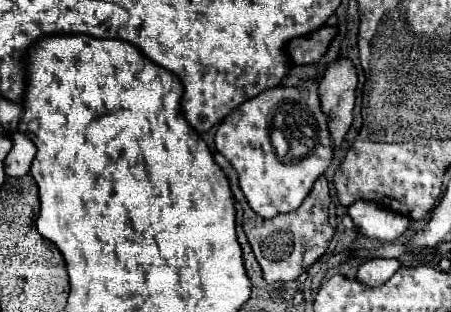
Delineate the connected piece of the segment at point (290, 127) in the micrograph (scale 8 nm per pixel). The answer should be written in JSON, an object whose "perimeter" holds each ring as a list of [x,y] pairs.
{"perimeter":[[[303,81],[297,87],[273,87],[257,97],[241,103],[229,117],[223,119],[215,133],[215,149],[235,167],[239,187],[245,193],[251,209],[269,219],[279,213],[297,209],[309,195],[317,177],[329,167],[335,147],[329,133],[329,117],[321,109],[315,81]]]}

